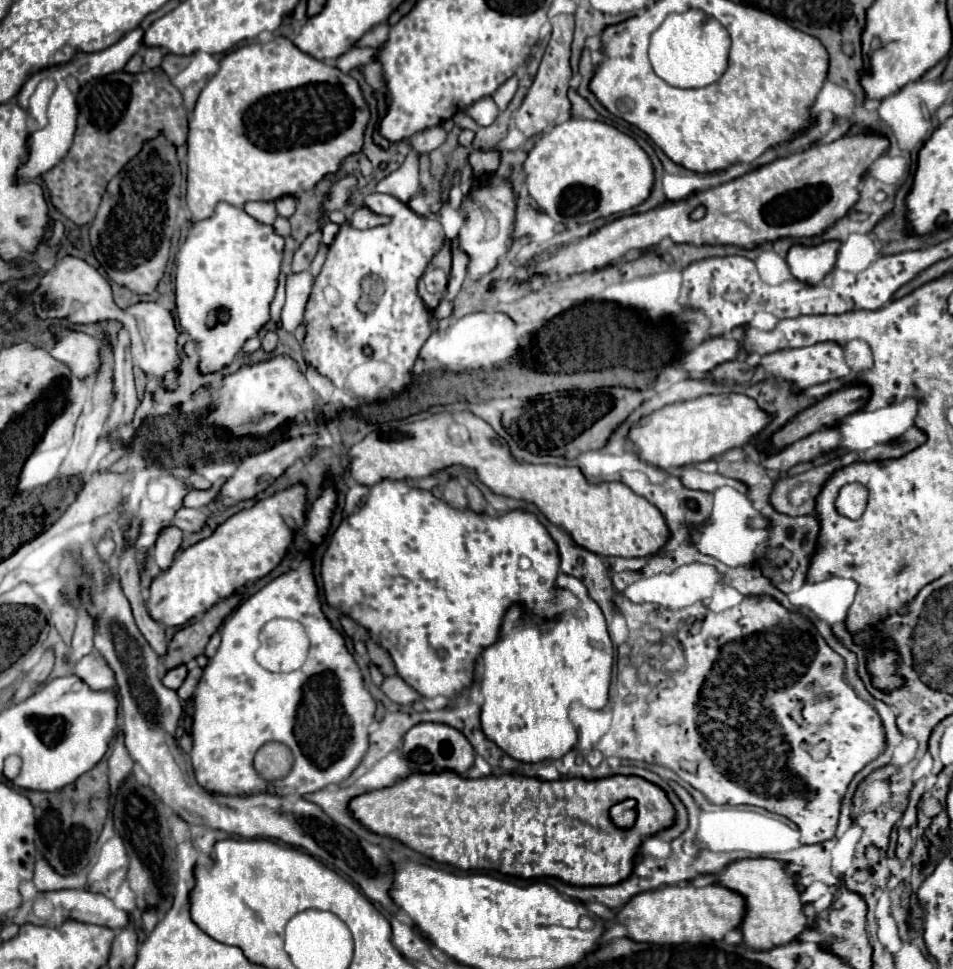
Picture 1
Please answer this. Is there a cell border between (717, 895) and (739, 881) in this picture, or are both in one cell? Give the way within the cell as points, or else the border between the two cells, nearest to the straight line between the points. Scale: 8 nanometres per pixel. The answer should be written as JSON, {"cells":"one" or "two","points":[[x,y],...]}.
{"cells":"two","points":[[718,883],[731,890],[735,890],[735,892],[739,892],[745,899],[746,912],[740,931]]}

